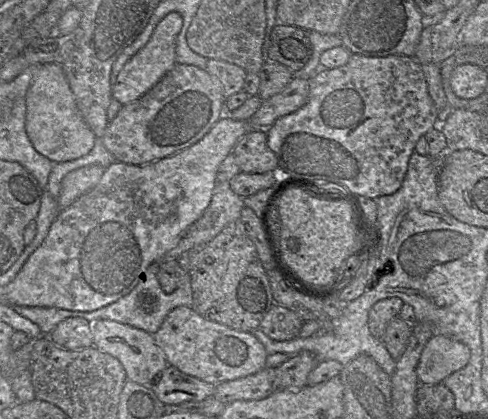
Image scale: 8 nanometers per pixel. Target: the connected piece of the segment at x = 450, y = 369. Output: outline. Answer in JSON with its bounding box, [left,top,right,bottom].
[416,334,470,385]

